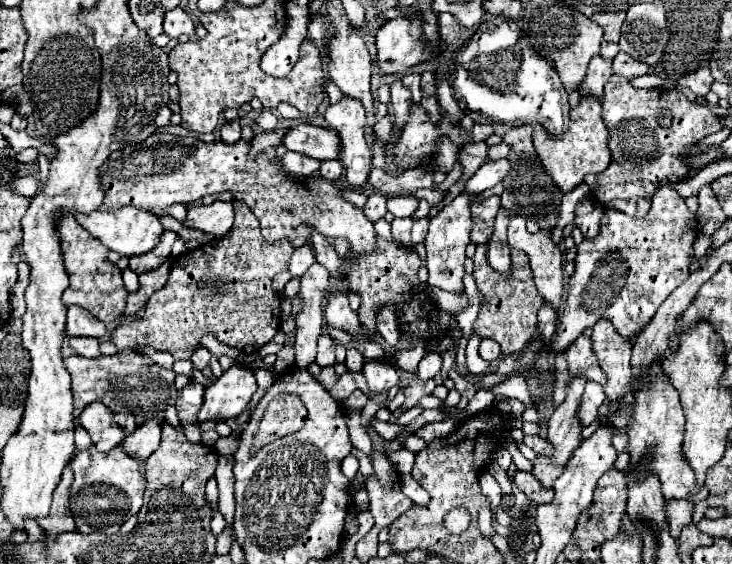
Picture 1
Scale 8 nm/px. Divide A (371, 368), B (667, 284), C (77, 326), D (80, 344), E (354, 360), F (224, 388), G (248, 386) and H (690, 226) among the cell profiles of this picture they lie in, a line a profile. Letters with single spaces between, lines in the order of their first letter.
A
B H
C
D
E
F G

